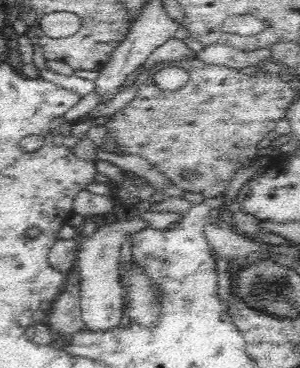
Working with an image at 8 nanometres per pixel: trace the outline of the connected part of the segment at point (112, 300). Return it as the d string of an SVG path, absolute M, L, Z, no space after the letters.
M123 213L115 222L99 222L98 229L91 237L79 236L79 250L76 267L80 268L81 282L79 296L81 316L86 330L92 332L109 332L120 325L124 301L123 289L120 283L120 247L128 235L135 234L149 227L141 217Z

